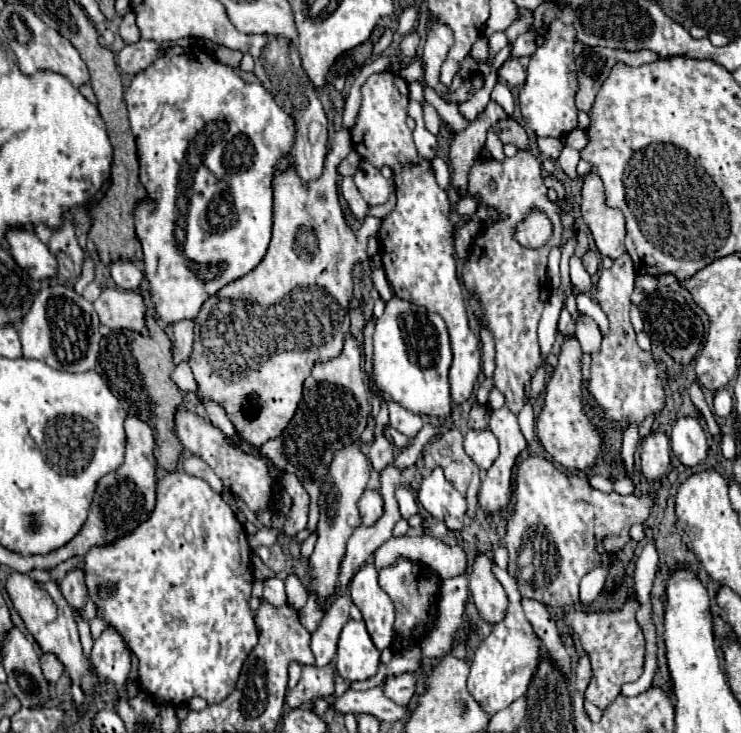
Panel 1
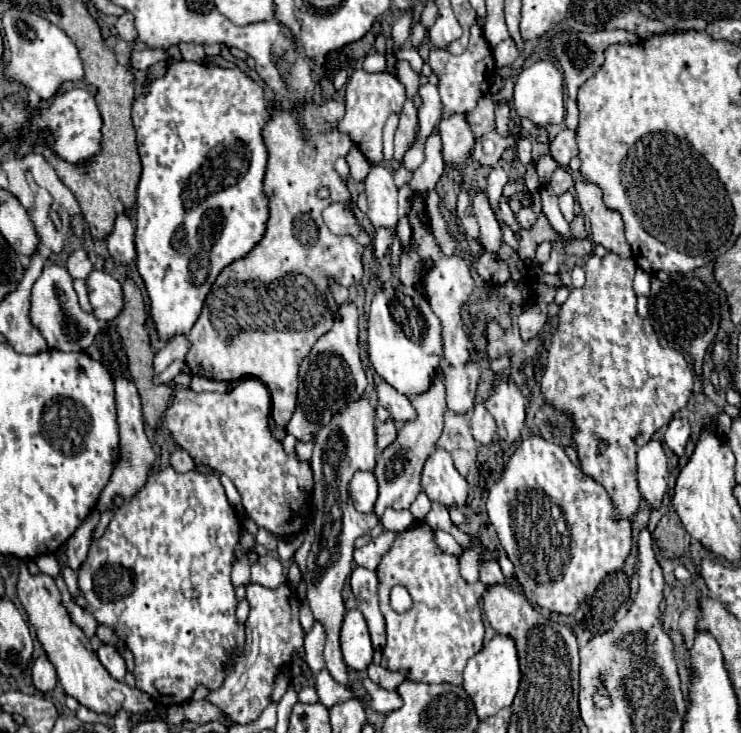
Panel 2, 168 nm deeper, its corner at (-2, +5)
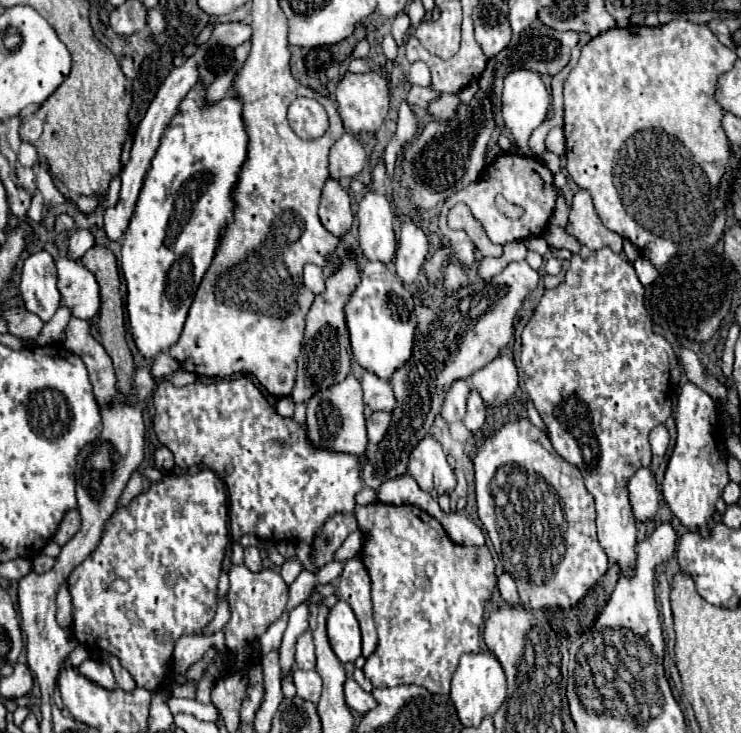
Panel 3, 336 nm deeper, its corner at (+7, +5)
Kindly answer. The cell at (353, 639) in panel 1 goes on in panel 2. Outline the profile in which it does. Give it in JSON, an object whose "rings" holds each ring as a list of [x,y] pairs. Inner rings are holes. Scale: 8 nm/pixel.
{"rings":[[[360,610],[346,612],[344,624],[340,630],[340,646],[342,646],[342,656],[348,668],[360,672],[370,666],[374,648],[370,642],[366,620]]]}

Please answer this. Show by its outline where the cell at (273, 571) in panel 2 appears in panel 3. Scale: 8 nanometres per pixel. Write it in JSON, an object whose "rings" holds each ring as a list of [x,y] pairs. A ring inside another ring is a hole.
{"rings":[[[249,546],[249,548],[243,548],[243,550],[245,550],[245,566],[247,566],[251,572],[259,572],[259,570],[261,570],[259,548],[257,548],[257,546]]]}

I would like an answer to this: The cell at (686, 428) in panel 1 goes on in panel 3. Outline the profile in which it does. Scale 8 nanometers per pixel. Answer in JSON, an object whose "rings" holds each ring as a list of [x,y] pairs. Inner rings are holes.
{"rings":[[[659,424],[657,428],[651,430],[649,434],[649,444],[651,444],[651,452],[653,456],[663,456],[667,452],[667,446],[669,446],[669,432],[663,424]]]}

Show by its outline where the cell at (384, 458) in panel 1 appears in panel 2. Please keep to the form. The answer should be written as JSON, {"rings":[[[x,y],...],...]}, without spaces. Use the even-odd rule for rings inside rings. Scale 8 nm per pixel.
{"rings":[[[392,420],[382,422],[376,428],[376,434],[378,434],[378,448],[384,450],[388,444],[392,444],[396,440],[396,426],[394,426],[394,422]]]}

